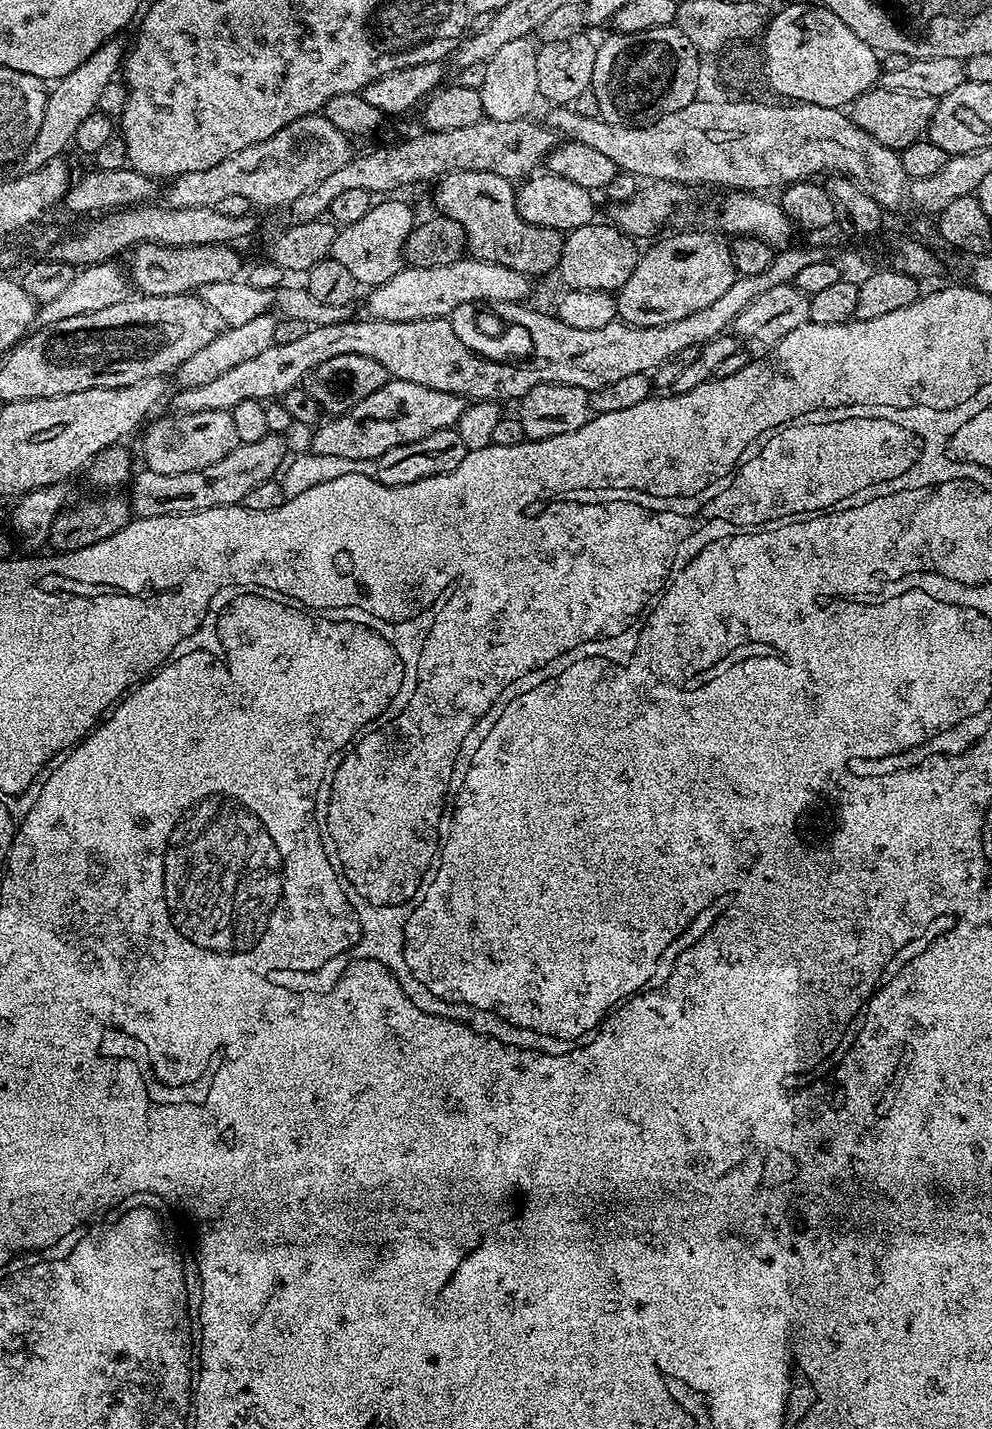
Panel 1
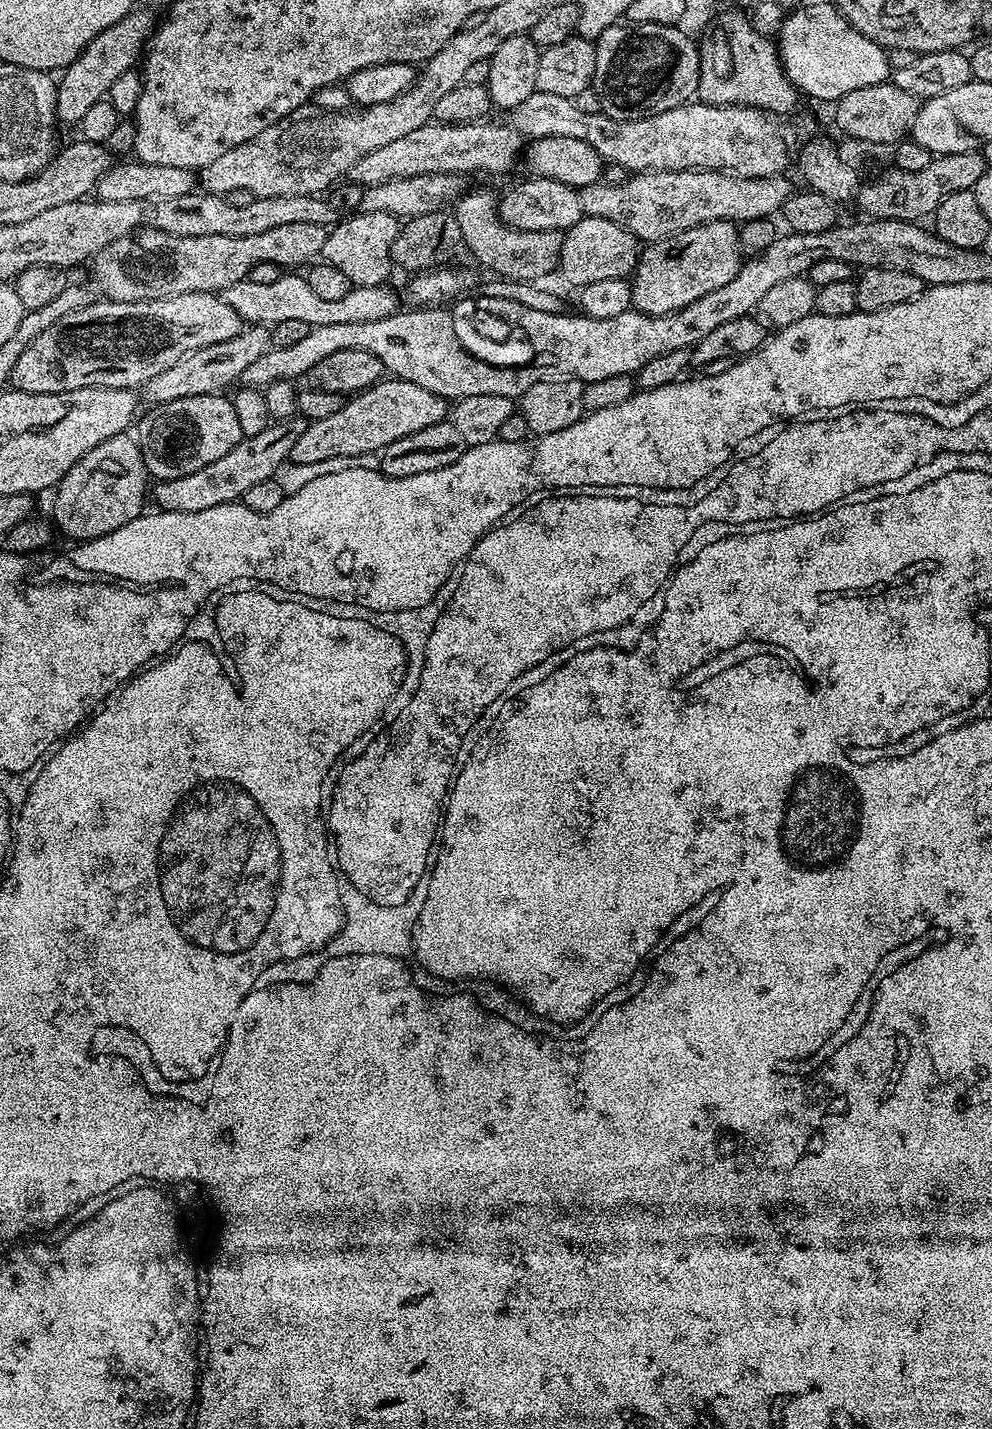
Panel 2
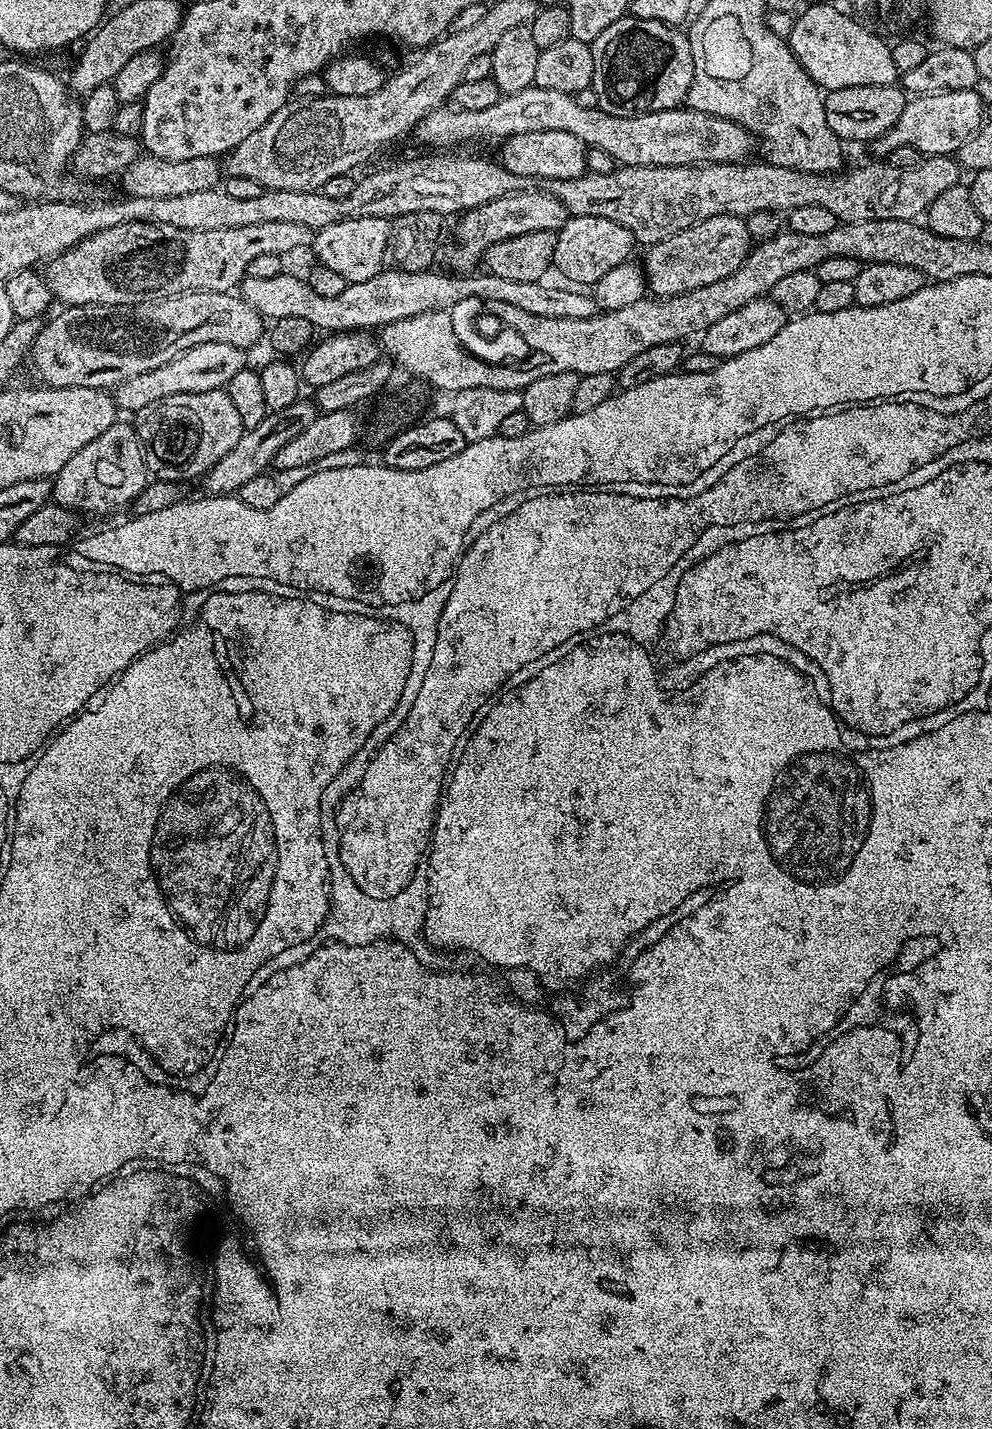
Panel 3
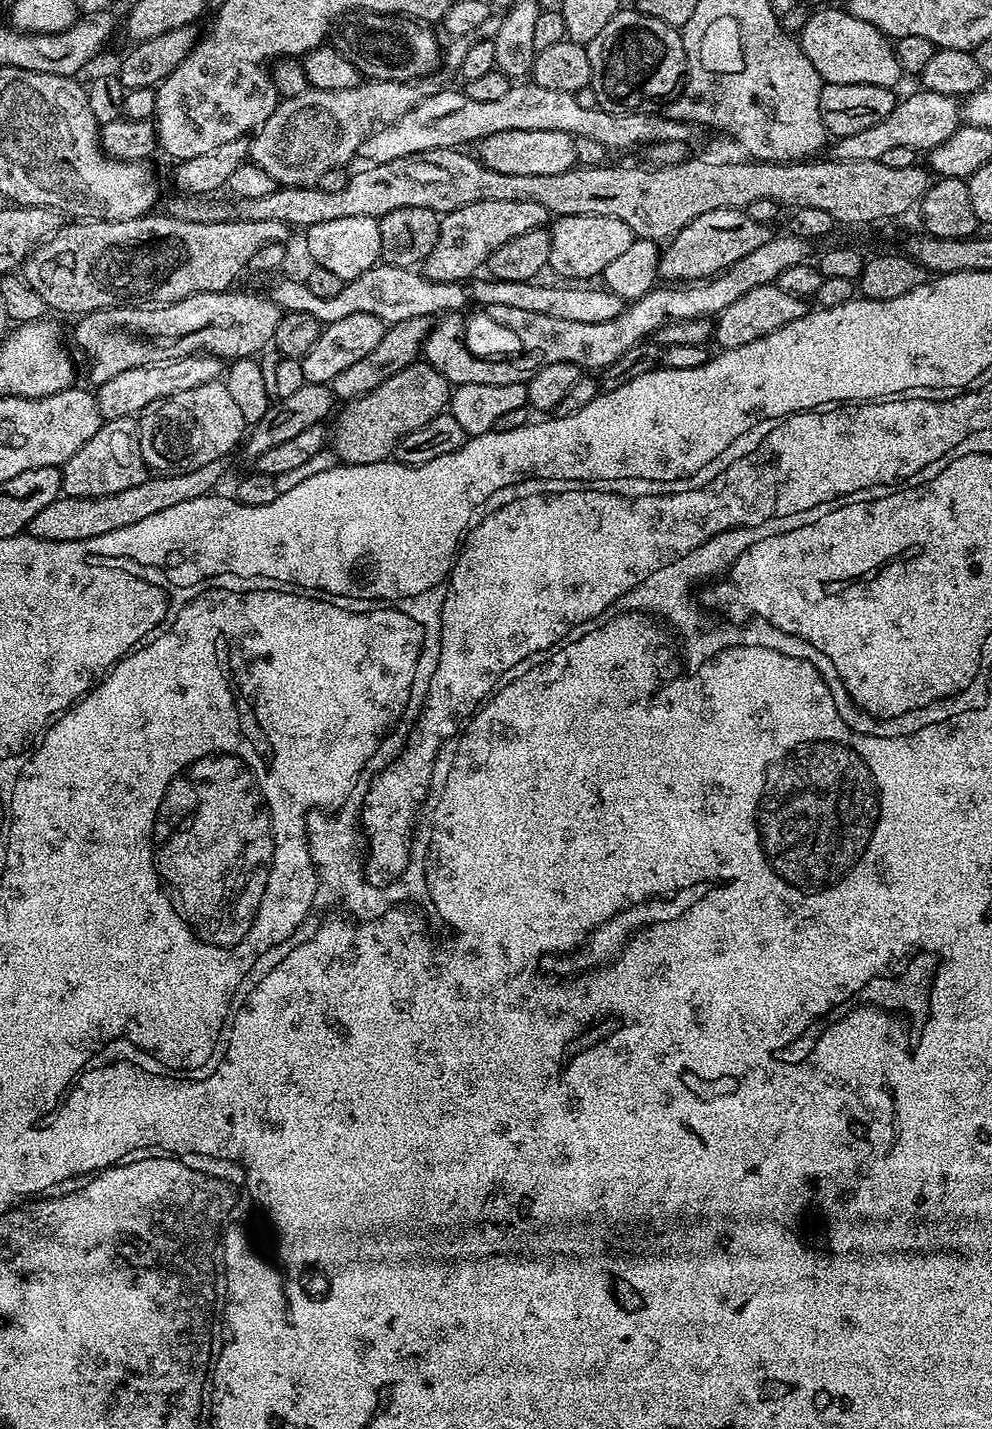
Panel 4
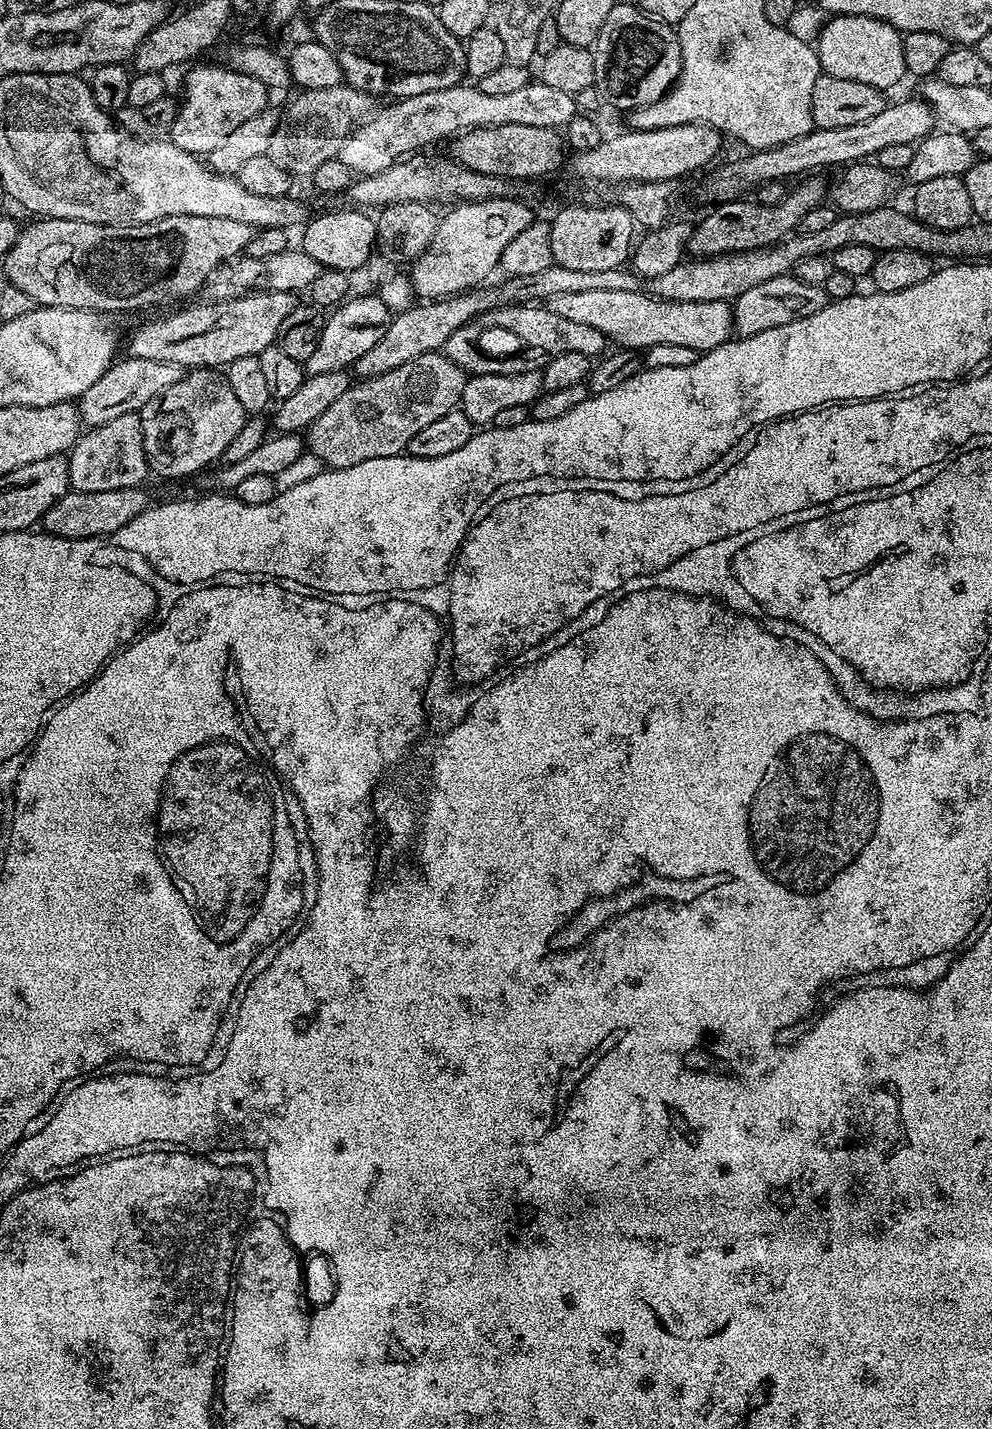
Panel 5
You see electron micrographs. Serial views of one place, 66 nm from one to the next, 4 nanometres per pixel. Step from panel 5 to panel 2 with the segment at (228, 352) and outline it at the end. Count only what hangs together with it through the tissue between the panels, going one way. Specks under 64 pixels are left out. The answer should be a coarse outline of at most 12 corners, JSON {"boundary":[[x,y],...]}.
{"boundary":[[214,292],[101,299],[42,330],[13,389],[139,389],[245,321]]}

